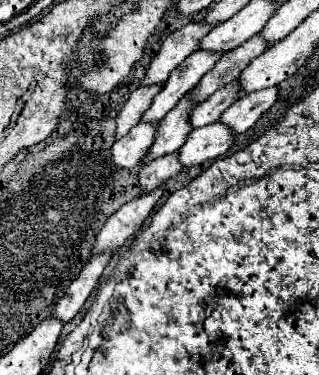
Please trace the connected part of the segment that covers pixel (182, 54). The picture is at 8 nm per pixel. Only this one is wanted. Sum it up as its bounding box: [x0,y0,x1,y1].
[140,23,212,85]

